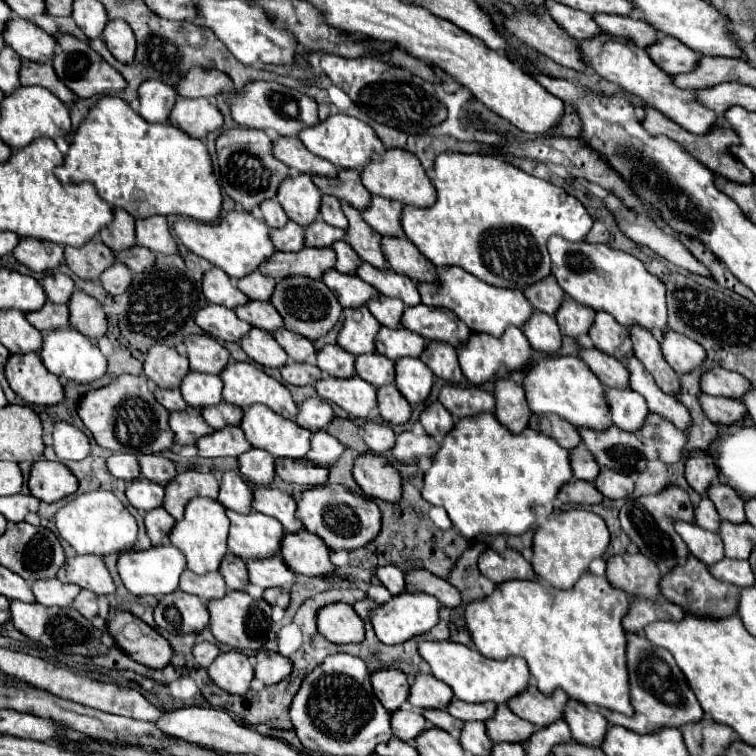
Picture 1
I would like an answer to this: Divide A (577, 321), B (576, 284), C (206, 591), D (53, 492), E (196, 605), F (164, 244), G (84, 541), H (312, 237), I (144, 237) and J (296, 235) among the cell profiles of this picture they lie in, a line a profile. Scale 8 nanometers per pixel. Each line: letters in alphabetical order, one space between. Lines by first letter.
A
B
C
D
E
F I
G
H
J

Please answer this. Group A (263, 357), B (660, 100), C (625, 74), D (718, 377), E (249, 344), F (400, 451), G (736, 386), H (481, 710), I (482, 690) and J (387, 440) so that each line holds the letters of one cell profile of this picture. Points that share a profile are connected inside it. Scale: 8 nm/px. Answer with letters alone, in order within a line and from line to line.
A E
B C
D G
F
H
I
J

